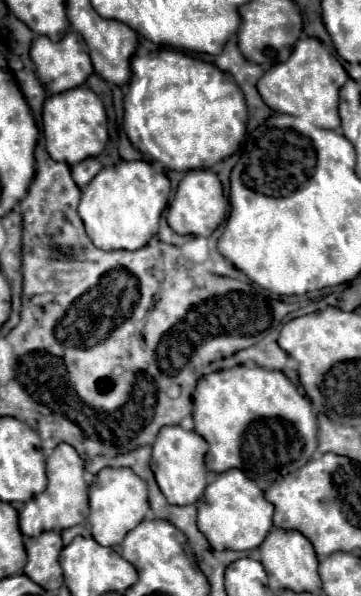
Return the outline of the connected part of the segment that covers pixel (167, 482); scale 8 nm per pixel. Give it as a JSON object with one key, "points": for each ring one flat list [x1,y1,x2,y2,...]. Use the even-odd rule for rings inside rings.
{"points":[[178,425,162,427,154,445,152,445,152,469,162,489,164,497,172,505,192,505,196,503,206,489,206,469,204,455,208,451,208,443,194,431,184,431]]}

